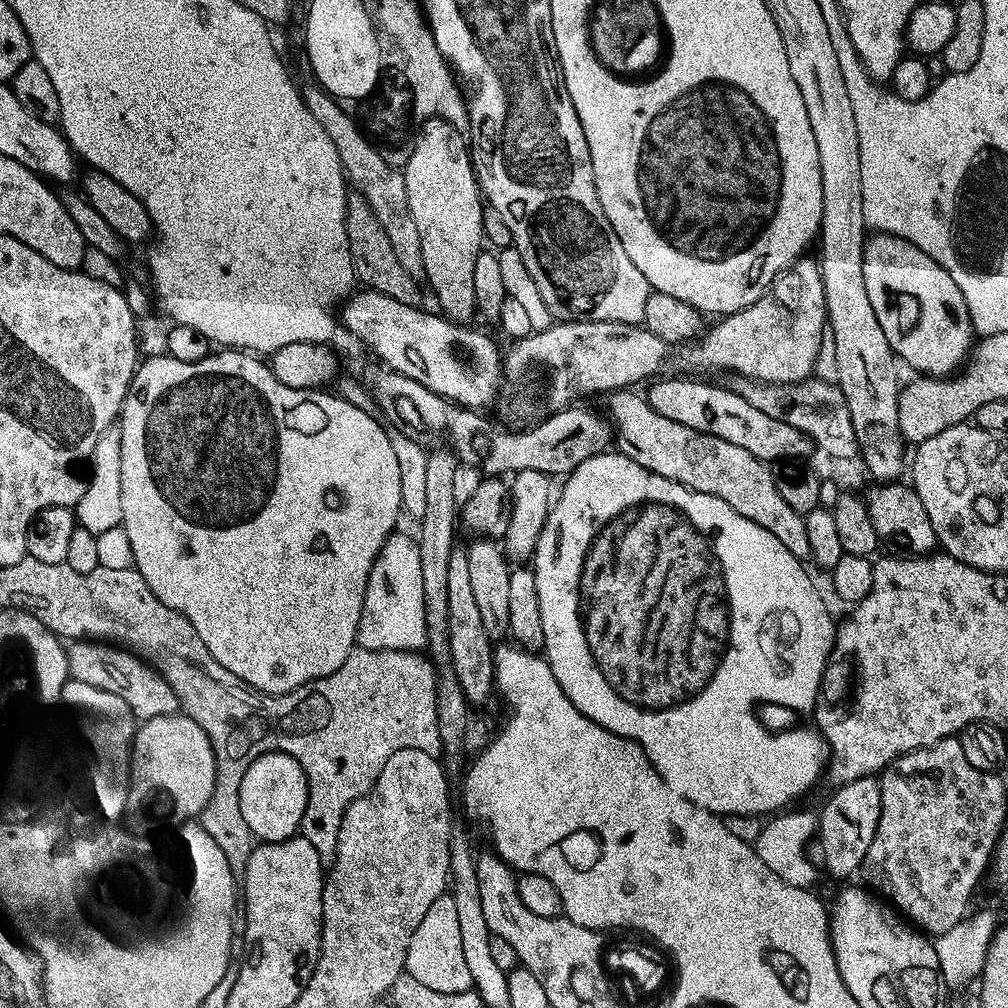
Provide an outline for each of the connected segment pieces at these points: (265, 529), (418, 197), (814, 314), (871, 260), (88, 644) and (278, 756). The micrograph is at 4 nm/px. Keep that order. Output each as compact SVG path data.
M216 350L198 362L178 362L178 358L167 354L152 356L149 360L141 359L139 361L136 373L133 374L128 387L128 392L124 396L124 405L120 407L118 417L120 449L122 450L122 527L126 530L126 538L130 538L132 563L136 571L142 574L146 586L150 586L150 590L154 590L154 594L163 604L178 610L191 622L194 630L198 630L198 638L202 638L202 642L206 642L206 650L210 650L214 662L218 662L218 666L226 666L226 670L230 670L230 674L242 678L242 682L246 682L254 690L277 696L283 692L294 690L303 684L314 682L318 678L326 678L330 674L334 674L334 670L338 670L353 648L357 647L356 631L360 625L360 615L364 609L368 575L372 569L372 564L380 554L380 547L388 541L389 536L393 535L395 528L392 527L395 526L396 519L402 516L401 504L403 498L401 469L398 459L394 456L389 433L384 432L385 425L375 415L364 413L357 406L344 401L332 390L286 386L282 382L278 382L278 378L272 372L271 367L265 361L263 364L260 360L263 359L243 350Z
M425 120L422 131L416 138L414 154L410 154L402 168L410 214L418 228L418 238L421 239L423 275L432 272L433 265L444 270L440 272L440 276L436 276L436 284L468 284L468 268L474 268L474 262L482 248L480 240L485 239L482 193L476 182L476 171L472 168L465 137L463 140L456 132L459 131L446 120Z
M801 259L750 307L717 320L720 321L709 332L707 329L698 342L683 349L690 367L700 372L745 376L763 384L796 384L809 379L820 356L820 343L826 340L824 283L819 263Z
M872 234L864 246L862 274L866 282L866 298L870 298L870 306L874 306L886 342L890 342L892 351L903 363L905 360L913 368L913 373L947 378L969 359L974 348L972 315L968 313L962 290L958 290L958 282L954 282L954 278L950 278L948 271L938 266L934 258L900 236Z
M92 638L71 641L66 649L69 662L68 674L71 679L78 682L87 682L112 694L118 694L128 703L129 708L141 721L149 720L155 716L174 716L181 711L174 690L170 690L170 686L162 679L159 672L151 664L141 660L139 656L119 646L113 646L107 642L97 642Z
M267 752L246 766L238 802L242 802L242 818L246 818L246 826L250 826L257 841L273 844L297 835L304 822L307 801L308 779L300 763L290 754Z

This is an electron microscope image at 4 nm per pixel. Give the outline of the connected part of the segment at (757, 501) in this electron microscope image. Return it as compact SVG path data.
M617 390L607 397L607 415L614 421L618 431L614 436L615 447L626 458L638 462L646 470L658 474L662 478L670 478L682 486L686 486L695 492L710 494L722 498L726 506L738 510L742 518L750 518L750 522L758 522L762 530L770 530L786 550L796 552L799 544L804 540L804 516L796 513L791 506L782 498L776 485L776 477L773 469L765 461L758 459L750 450L742 450L742 446L734 446L734 442L726 442L726 438L718 438L709 432L690 430L690 426L682 426L682 422L670 422L663 414L658 414L648 405L647 399L640 396L636 390Z

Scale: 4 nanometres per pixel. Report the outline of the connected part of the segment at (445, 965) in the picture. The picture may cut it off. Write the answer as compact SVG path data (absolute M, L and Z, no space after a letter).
M450 894L439 896L430 906L426 918L414 930L404 963L407 975L418 978L422 986L438 990L442 994L458 994L472 988L470 970L466 967L466 957L462 954L462 930L458 928L458 910L454 910L454 898Z

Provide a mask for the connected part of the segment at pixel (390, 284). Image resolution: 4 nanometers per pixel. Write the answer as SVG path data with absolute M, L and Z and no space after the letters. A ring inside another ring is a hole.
M349 191L348 209L346 210L346 238L348 239L348 249L352 259L352 271L355 279L360 280L365 289L373 292L381 292L398 302L416 304L419 301L420 292L416 289L413 275L403 269L398 264L398 259L394 256L393 247L386 238L386 233L382 230L382 225L378 218L374 216L373 210L367 204L366 198L360 192Z

